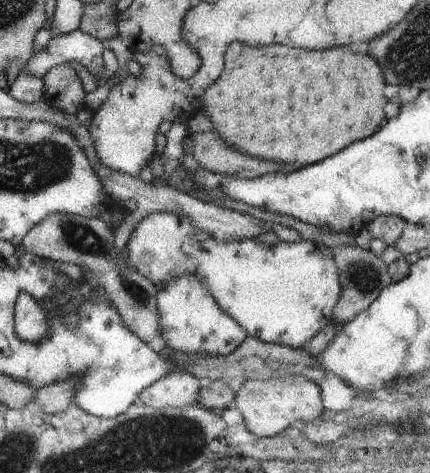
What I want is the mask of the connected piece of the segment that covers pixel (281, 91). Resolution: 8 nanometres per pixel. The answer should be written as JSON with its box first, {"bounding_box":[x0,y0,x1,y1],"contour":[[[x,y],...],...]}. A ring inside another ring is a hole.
{"bounding_box":[201,43,386,167],"contour":[[[230,43],[223,55],[222,71],[224,75],[220,75],[220,79],[216,79],[204,90],[201,108],[212,121],[213,131],[228,147],[240,153],[244,151],[252,157],[278,161],[281,165],[296,163],[288,167],[309,166],[334,155],[334,151],[340,151],[358,139],[372,135],[384,122],[380,121],[384,117],[382,107],[386,103],[380,93],[384,87],[382,71],[374,59],[362,53],[350,53],[348,47],[334,47],[326,51],[296,51],[282,45],[246,47],[241,43]]]}

